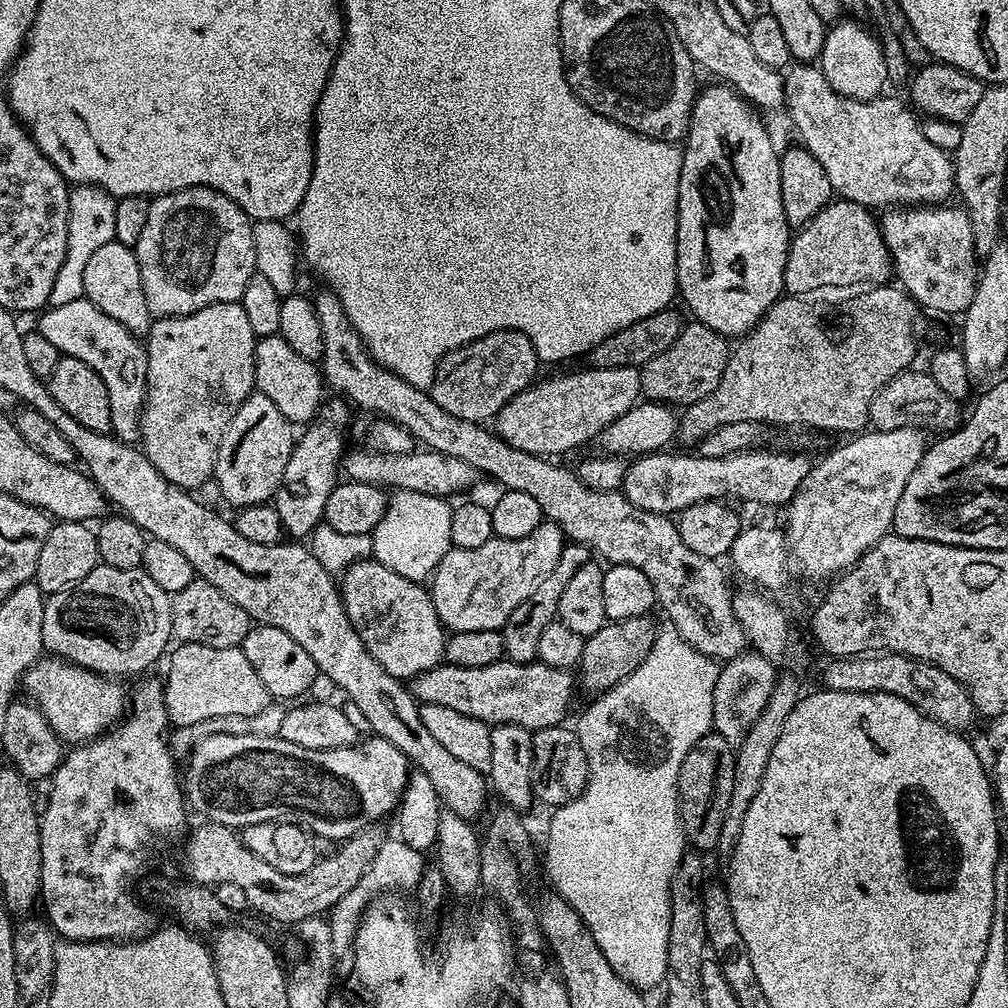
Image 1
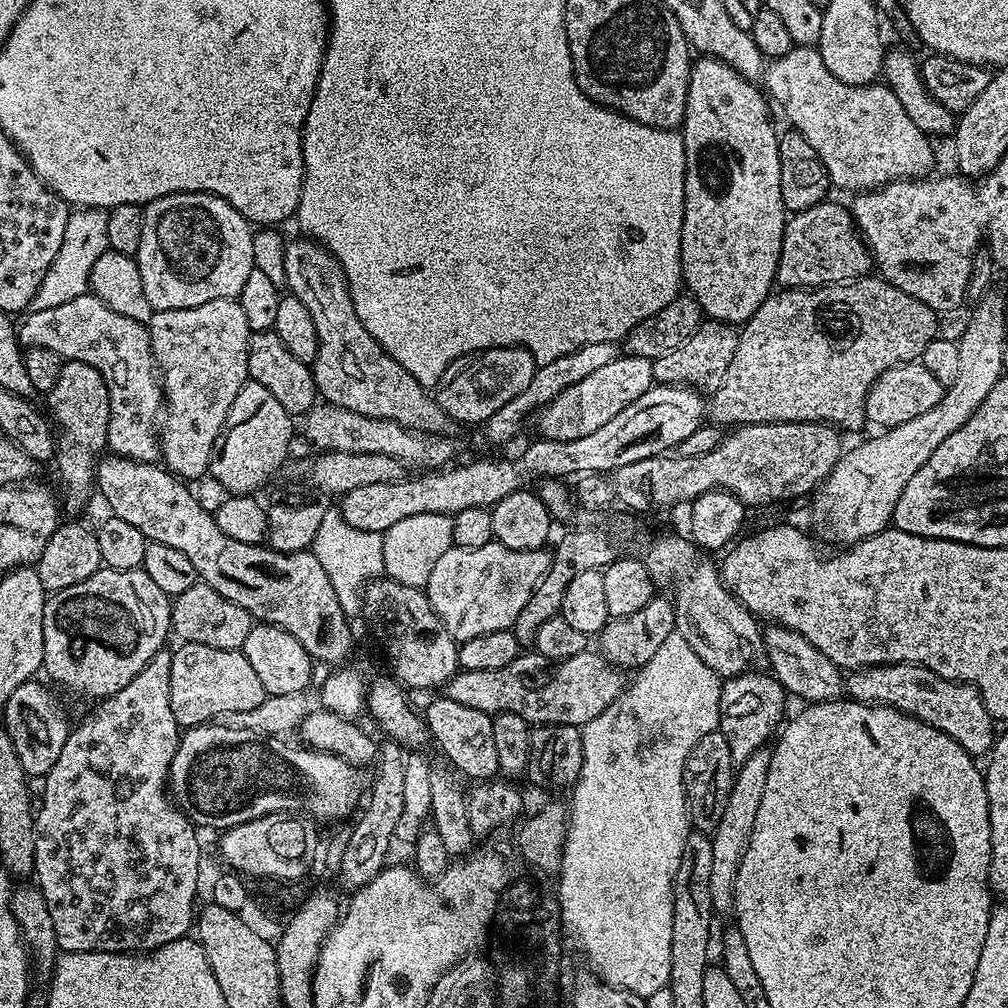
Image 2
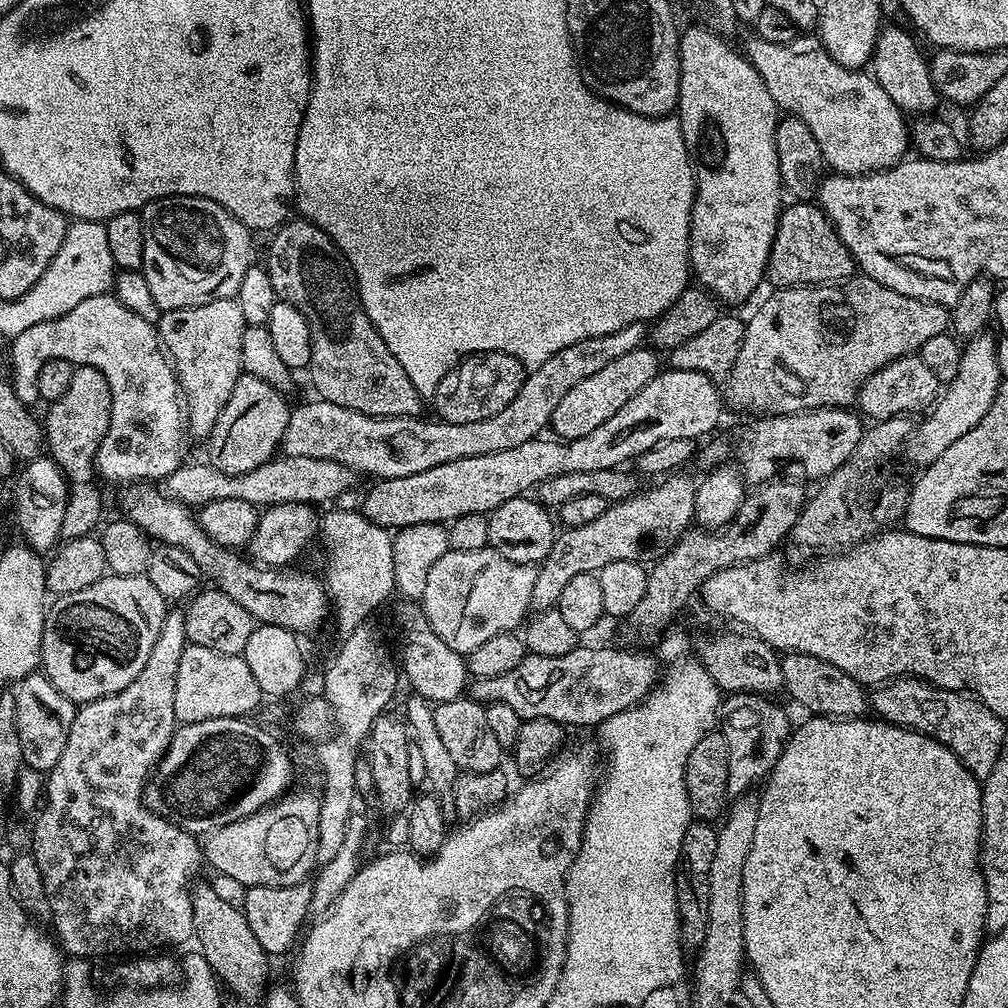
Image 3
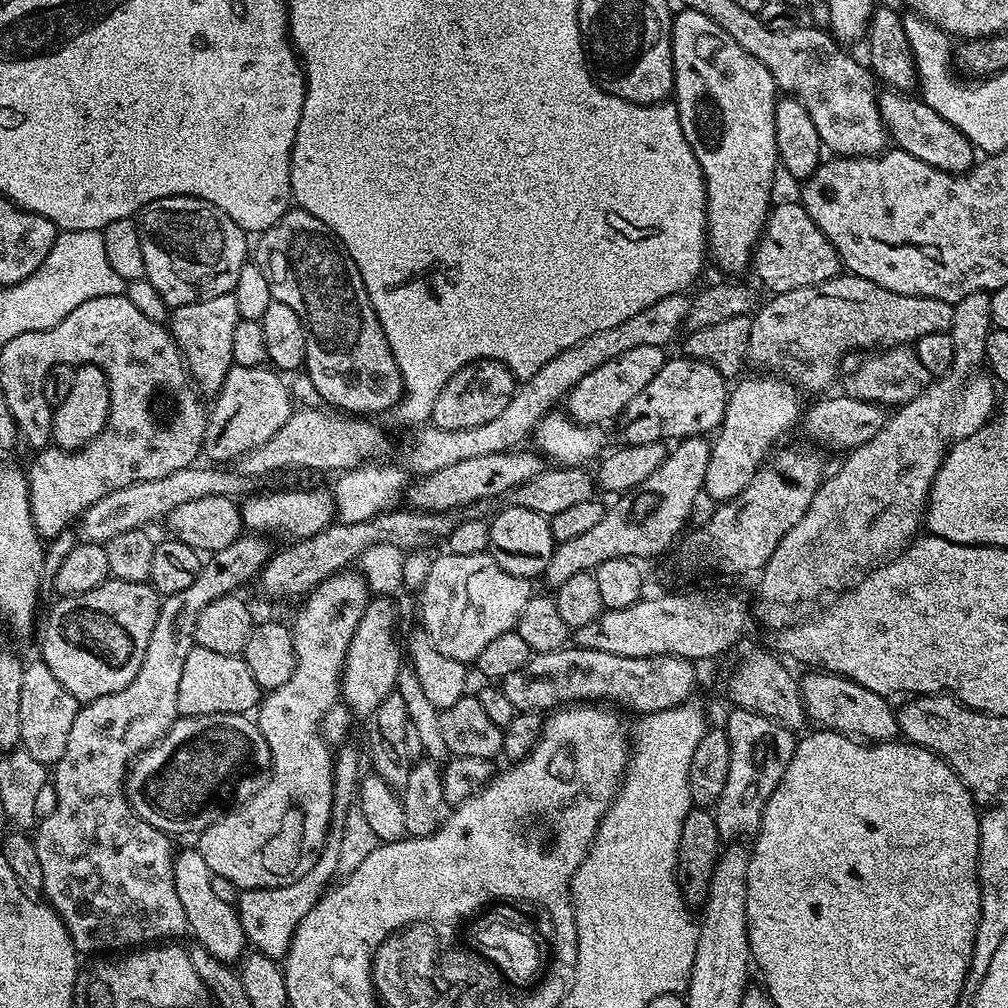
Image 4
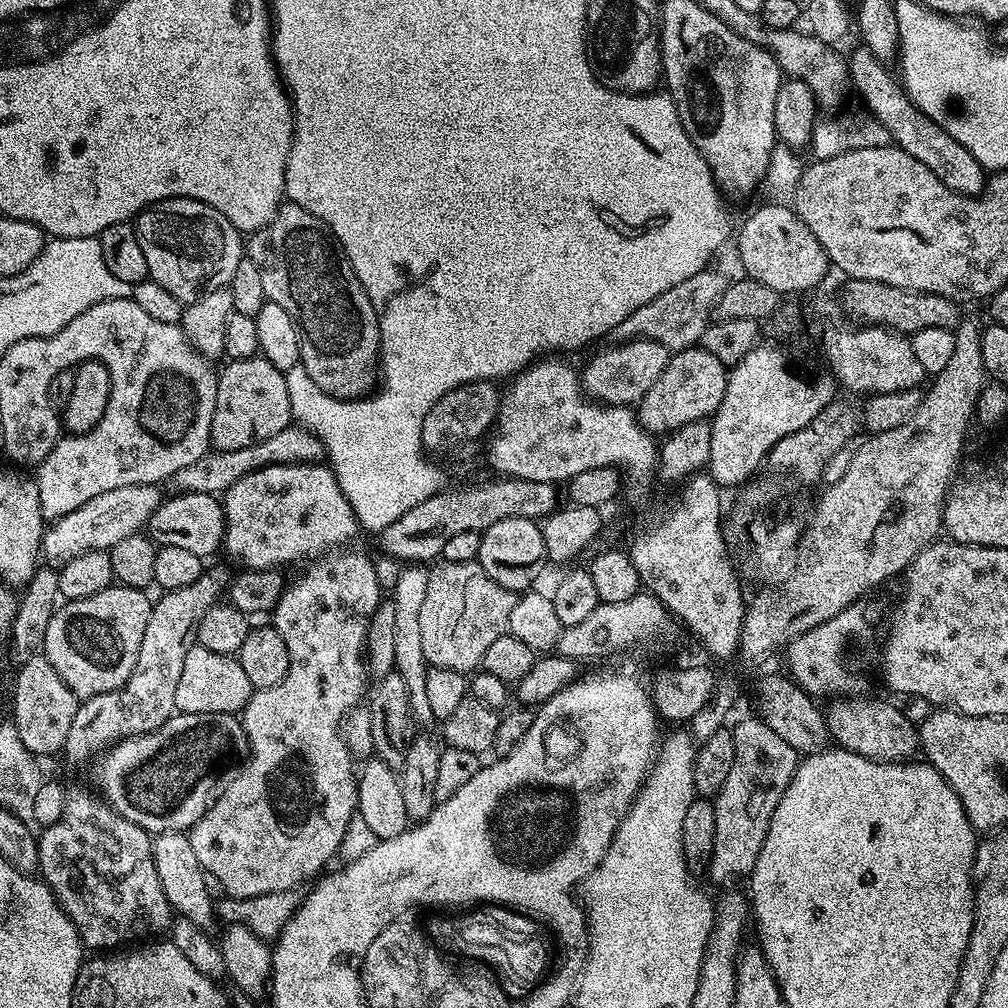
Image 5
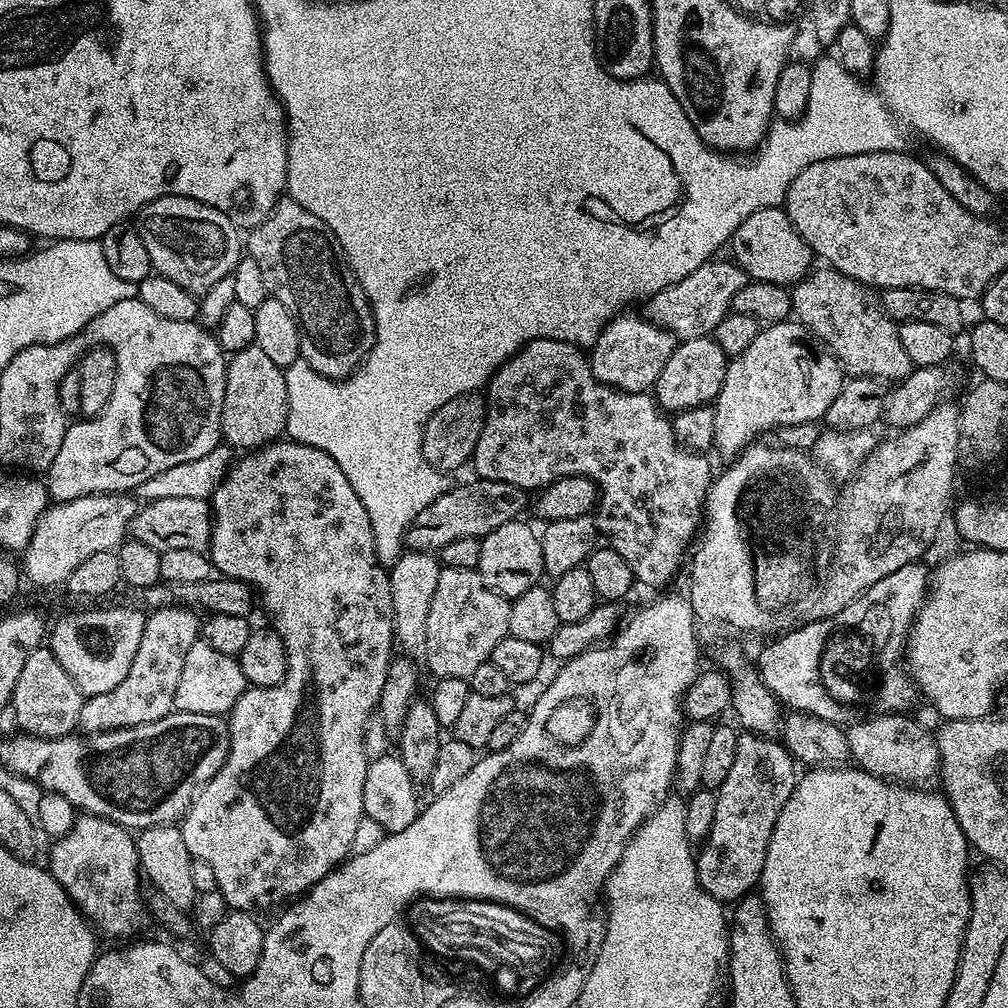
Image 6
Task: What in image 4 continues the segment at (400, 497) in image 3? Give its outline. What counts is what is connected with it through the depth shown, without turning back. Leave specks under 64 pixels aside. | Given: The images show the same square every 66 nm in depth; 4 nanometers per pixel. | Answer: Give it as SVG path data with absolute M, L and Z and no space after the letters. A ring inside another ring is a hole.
M665 359L662 370L650 378L646 390L630 398L630 406L624 408L618 420L620 436L625 445L659 440L679 442L688 436L704 436L719 429L728 405L729 381L706 362L679 359ZM513 450L498 454L482 454L479 458L466 458L466 462L454 462L454 466L445 466L429 476L420 476L407 485L406 500L417 512L456 512L467 504L476 504L479 500L492 500L495 496L507 497L522 482L530 482L546 464L535 450Z

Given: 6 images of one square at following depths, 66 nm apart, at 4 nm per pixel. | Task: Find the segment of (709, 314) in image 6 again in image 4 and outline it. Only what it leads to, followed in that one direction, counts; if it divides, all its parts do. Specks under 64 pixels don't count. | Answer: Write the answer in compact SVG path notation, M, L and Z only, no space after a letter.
M683 292L670 298L662 298L662 302L654 302L654 306L646 306L646 310L638 310L638 314L626 318L619 326L610 326L610 330L598 330L590 334L590 338L582 338L582 342L574 342L566 350L562 350L550 362L542 366L529 380L517 387L510 398L510 406L498 414L498 418L490 418L490 422L482 422L482 426L474 426L470 430L442 430L431 426L420 426L404 444L404 460L408 463L407 471L420 476L429 476L432 472L442 470L445 466L454 466L454 462L466 462L466 458L479 458L482 454L498 454L519 449L524 439L531 437L536 431L538 422L557 407L556 404L565 399L586 374L598 370L618 354L626 354L626 350L634 350L638 346L658 346L667 349L668 343L681 335L688 318L690 300Z

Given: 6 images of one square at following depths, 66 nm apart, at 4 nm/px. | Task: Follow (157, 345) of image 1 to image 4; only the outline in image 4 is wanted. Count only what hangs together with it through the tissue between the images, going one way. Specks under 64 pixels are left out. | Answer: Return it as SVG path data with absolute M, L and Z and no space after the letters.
M229 294L209 300L195 300L186 306L171 309L166 327L180 348L189 376L201 393L215 394L220 391L232 363L234 326L238 326L238 302Z

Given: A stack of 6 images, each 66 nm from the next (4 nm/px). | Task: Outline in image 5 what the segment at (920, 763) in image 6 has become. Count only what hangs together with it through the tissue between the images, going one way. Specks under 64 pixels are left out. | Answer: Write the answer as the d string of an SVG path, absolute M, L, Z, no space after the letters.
M836 698L826 708L829 737L839 747L871 760L904 762L918 752L920 734L915 723L911 724L898 709L884 700L869 698Z

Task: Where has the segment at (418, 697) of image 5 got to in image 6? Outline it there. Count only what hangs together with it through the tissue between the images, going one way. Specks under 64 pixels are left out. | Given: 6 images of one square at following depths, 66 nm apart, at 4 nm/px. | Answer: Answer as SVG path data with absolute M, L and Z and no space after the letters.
M405 551L388 573L392 595L392 635L402 647L403 655L417 662L427 661L426 621L430 619L430 602L434 602L434 589L438 586L441 563L433 553Z

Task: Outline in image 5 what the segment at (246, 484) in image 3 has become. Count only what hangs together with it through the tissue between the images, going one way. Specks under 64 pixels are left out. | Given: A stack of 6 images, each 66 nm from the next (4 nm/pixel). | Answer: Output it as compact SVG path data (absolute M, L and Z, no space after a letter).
M135 484L118 486L118 490L106 490L106 494L98 494L98 498L90 498L90 502L78 506L78 510L55 521L45 531L42 541L43 559L49 565L63 566L69 560L78 558L78 554L111 550L115 544L122 542L122 538L130 538L130 534L141 531L147 525L148 519L154 510L158 510L162 501L160 490L155 484Z

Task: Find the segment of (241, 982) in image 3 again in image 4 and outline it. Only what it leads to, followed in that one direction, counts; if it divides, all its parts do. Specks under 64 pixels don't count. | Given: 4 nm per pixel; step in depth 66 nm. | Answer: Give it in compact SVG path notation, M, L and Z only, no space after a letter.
M195 847L188 848L172 861L174 866L174 890L178 890L178 899L182 902L182 910L186 910L188 932L195 943L201 944L214 958L223 964L235 965L245 955L249 940L243 932L242 922L237 916L237 909L231 904L220 901L210 890L212 871Z

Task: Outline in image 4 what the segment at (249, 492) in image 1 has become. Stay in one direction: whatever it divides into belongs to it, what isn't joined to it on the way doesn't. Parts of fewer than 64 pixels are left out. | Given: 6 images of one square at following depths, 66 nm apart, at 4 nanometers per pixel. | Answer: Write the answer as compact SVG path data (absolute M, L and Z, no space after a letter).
M268 366L232 367L213 400L216 401L210 404L202 449L203 455L212 460L235 462L244 453L262 446L262 442L270 442L294 410L285 377Z

